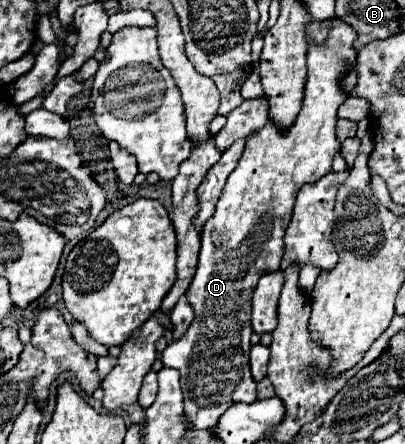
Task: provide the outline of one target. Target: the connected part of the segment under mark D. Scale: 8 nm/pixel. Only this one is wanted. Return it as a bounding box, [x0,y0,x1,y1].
[162,18,358,428]

